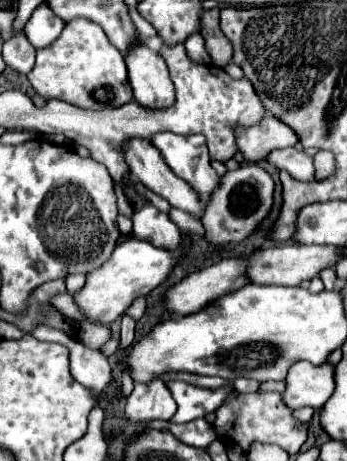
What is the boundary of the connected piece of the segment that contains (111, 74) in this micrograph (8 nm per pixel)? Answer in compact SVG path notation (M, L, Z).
M89 19L69 21L61 37L47 51L37 51L35 67L27 77L41 97L63 99L85 109L103 109L105 105L121 107L133 99L121 51L113 47L105 31Z

